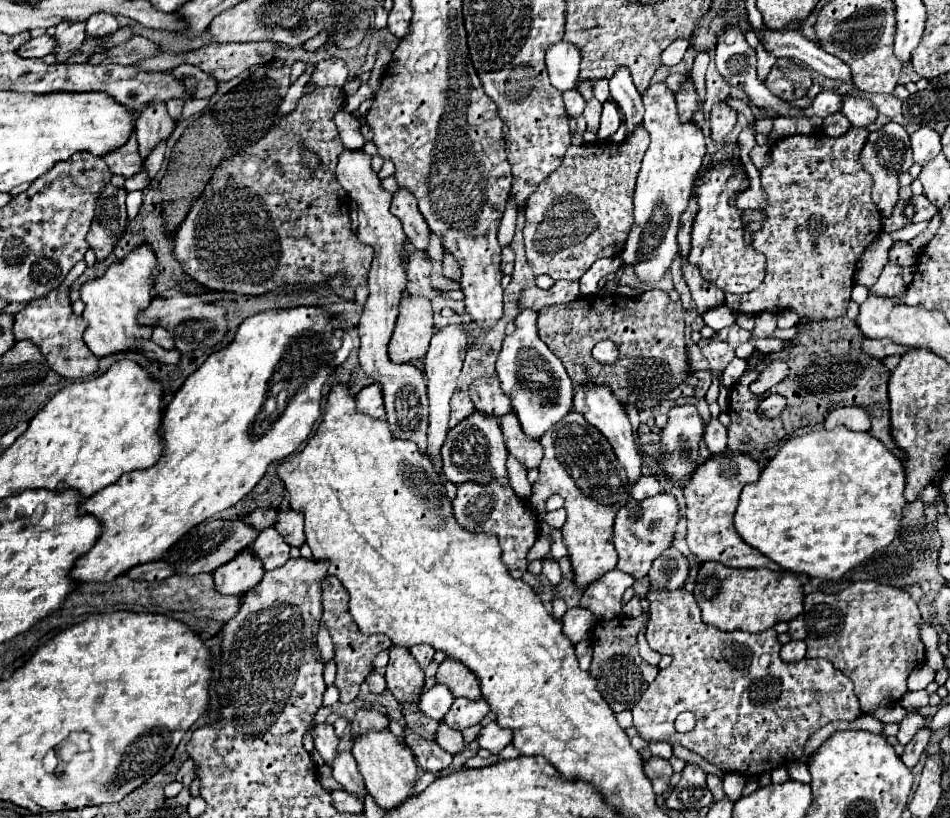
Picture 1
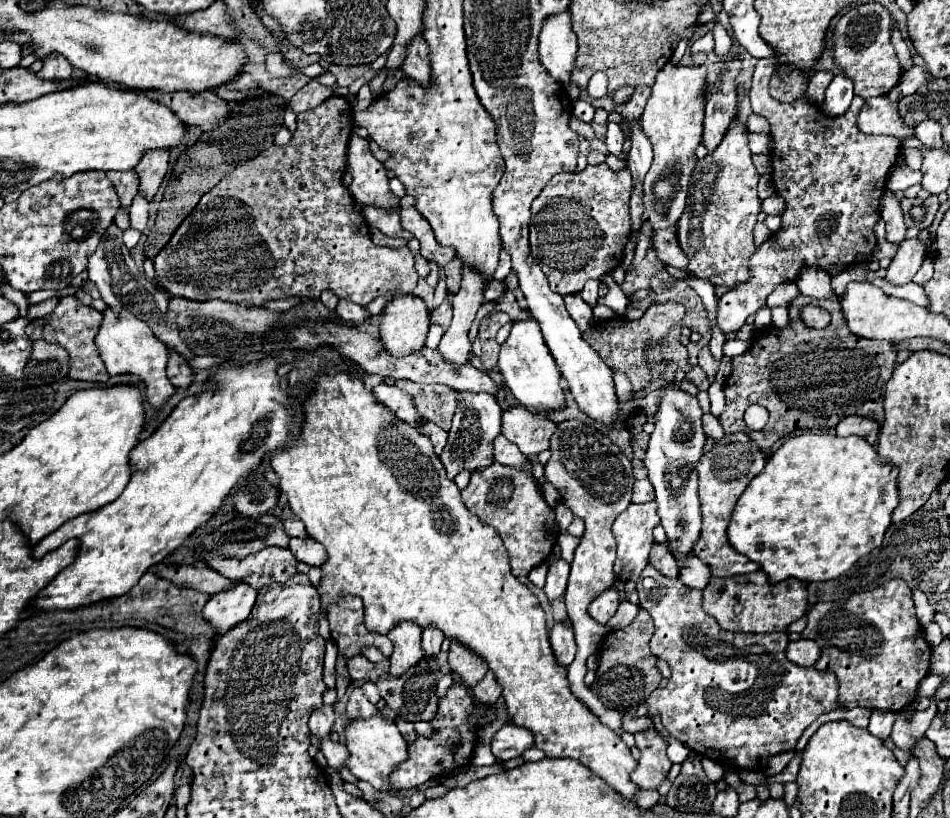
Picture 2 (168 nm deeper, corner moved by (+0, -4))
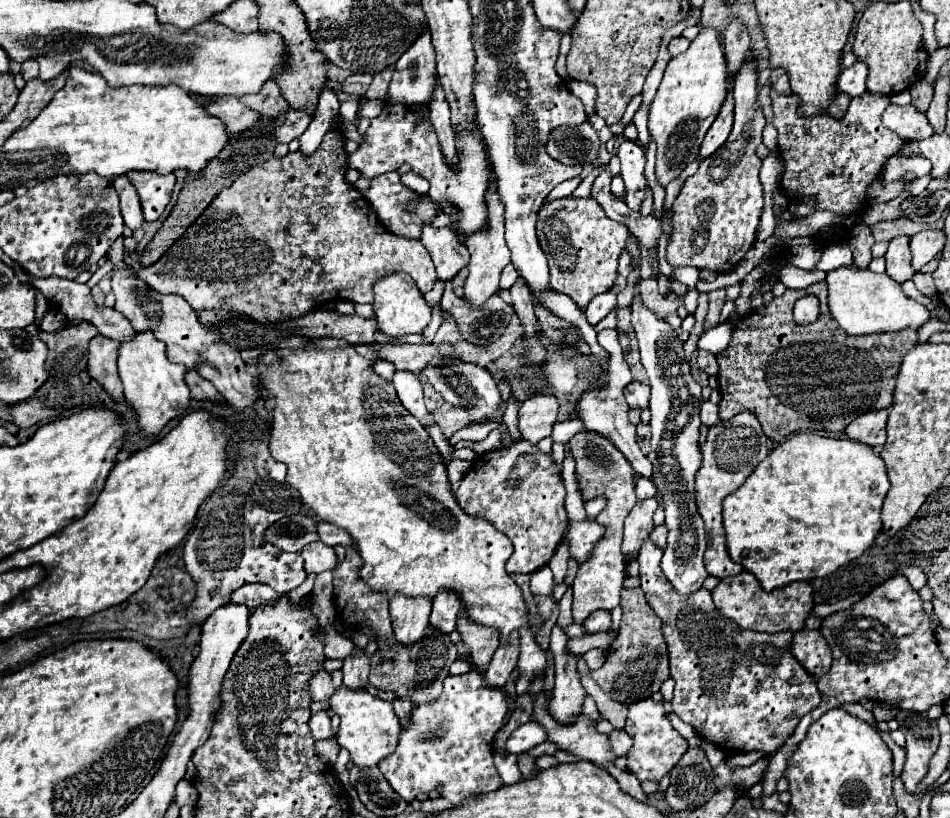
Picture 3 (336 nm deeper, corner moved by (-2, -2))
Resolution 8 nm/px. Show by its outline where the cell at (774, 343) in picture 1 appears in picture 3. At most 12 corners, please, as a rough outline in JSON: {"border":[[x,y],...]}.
{"border":[[728,321],[704,331],[698,349],[718,355],[730,345]]}

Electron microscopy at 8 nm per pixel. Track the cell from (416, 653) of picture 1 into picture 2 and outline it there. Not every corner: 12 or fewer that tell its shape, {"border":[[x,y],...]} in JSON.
{"border":[[438,627],[422,633],[424,655],[438,655],[444,635]]}

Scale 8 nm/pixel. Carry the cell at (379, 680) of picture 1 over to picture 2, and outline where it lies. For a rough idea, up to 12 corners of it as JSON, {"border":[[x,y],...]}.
{"border":[[356,655],[346,661],[354,681],[368,679],[374,663]]}

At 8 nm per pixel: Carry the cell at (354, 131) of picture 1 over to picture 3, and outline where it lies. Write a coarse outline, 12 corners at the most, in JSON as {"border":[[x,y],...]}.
{"border":[[398,173],[368,179],[362,191],[388,231],[420,239],[436,215],[428,195]]}

